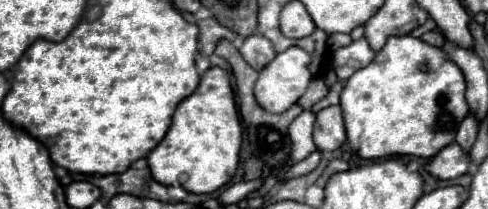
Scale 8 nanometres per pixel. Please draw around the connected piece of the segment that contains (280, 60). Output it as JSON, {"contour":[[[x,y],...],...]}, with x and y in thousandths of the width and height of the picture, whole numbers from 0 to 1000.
{"contour":[[[594,225],[578,254],[570,254],[561,273],[557,301],[549,301],[537,340],[533,340],[533,368],[525,388],[525,416],[520,416],[520,455],[525,455],[525,483],[537,522],[549,522],[549,541],[582,541],[582,522],[594,522],[627,435],[627,416],[635,407],[635,263],[615,234],[615,225]]]}

